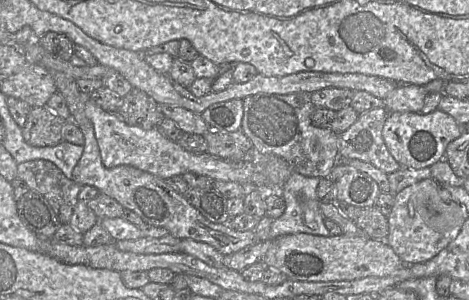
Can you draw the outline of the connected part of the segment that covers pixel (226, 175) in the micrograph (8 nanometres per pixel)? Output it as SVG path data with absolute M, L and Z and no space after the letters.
M87 99L85 103L85 114L90 120L94 135L99 147L101 162L106 168L116 166L133 166L146 171L158 178L166 180L172 176L183 175L186 172L193 172L203 176L208 176L213 180L225 182L236 182L244 188L244 192L256 190L251 183L251 176L254 173L254 163L249 161L228 161L209 153L193 153L183 149L177 142L165 137L158 128L143 129L126 124L116 113L104 111L92 101Z

